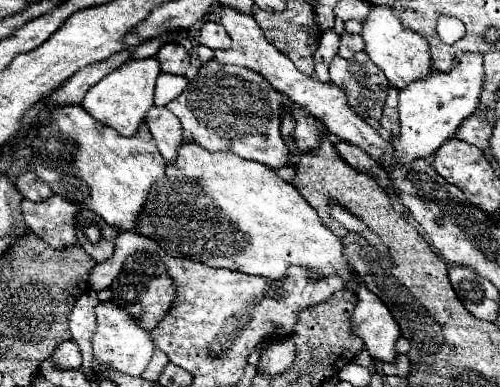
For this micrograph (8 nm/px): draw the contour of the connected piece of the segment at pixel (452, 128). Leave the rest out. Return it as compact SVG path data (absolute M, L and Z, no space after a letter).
M463 55L459 65L447 73L433 71L427 79L415 81L399 91L399 115L401 135L393 137L397 163L411 163L413 159L429 159L435 149L447 139L455 137L459 125L475 111L479 103L483 83L483 59L481 55Z

